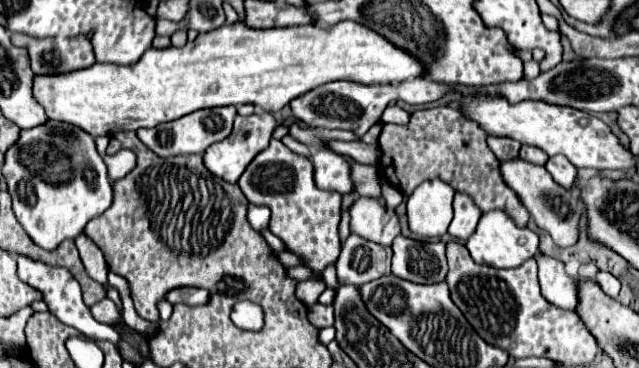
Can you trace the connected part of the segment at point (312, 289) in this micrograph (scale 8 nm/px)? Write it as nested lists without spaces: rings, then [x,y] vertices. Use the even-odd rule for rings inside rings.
[[[315,279],[301,281],[301,283],[297,285],[297,297],[299,297],[305,305],[313,305],[323,291],[325,291],[325,283],[315,281]]]

